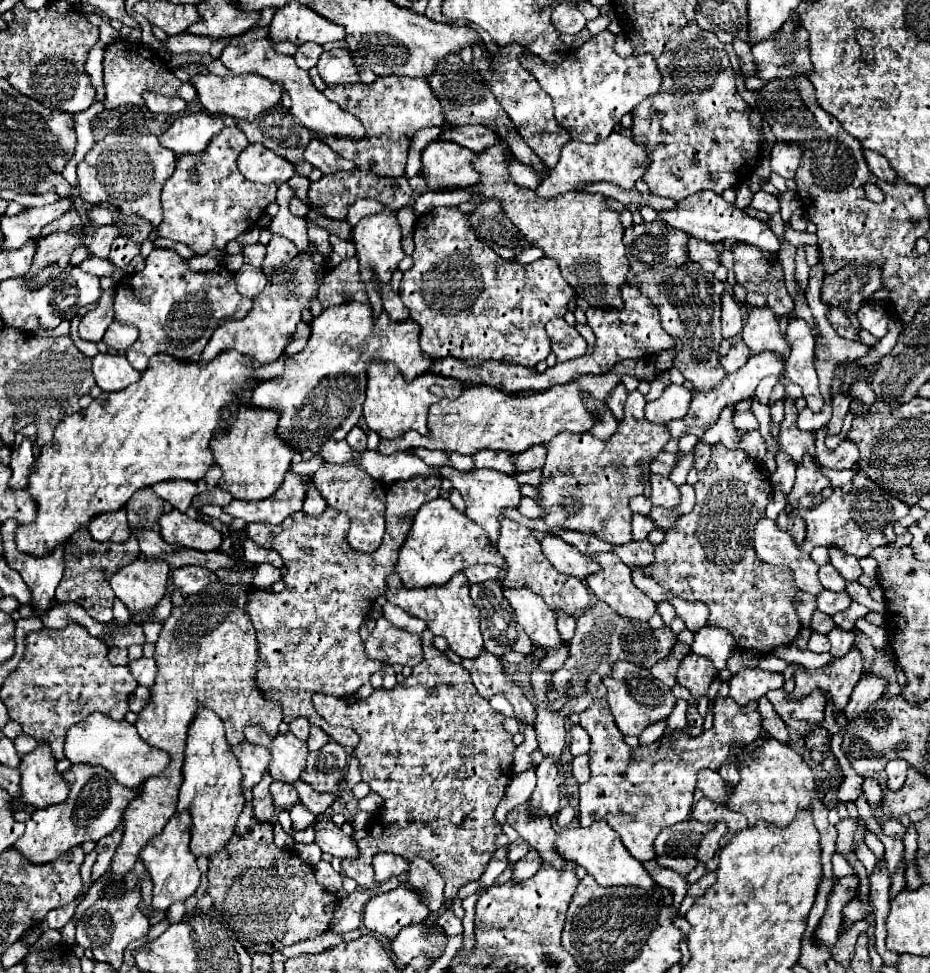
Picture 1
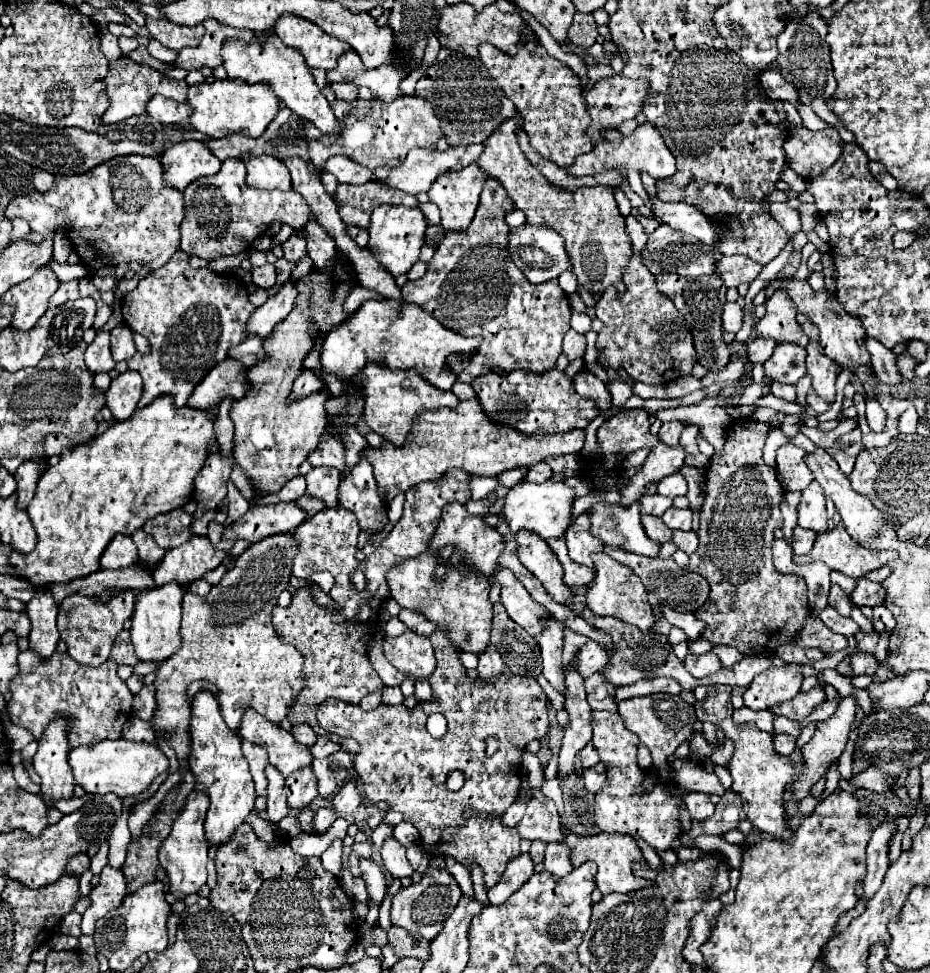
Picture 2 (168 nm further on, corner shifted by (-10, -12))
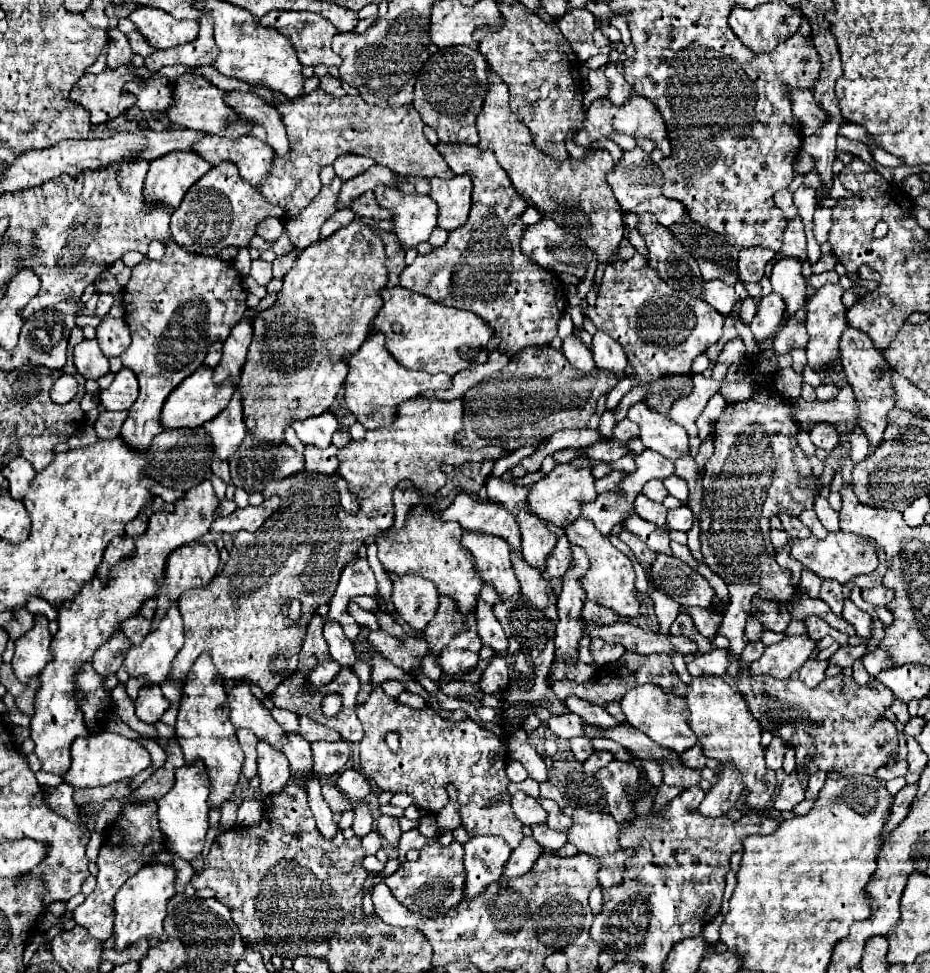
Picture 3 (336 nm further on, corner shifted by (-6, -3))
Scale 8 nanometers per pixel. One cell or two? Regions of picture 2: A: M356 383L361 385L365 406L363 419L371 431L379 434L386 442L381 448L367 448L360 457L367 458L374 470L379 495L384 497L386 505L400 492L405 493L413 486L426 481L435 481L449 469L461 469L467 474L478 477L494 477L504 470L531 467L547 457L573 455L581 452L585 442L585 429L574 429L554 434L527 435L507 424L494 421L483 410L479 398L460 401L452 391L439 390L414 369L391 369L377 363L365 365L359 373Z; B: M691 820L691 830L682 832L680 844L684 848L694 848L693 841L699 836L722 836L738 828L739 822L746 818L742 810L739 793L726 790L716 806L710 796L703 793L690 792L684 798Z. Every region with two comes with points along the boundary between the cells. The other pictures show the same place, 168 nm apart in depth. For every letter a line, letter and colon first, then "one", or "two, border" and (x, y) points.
A: two, border (459, 400), (454, 407), (423, 408), (413, 420), (402, 445), (397, 446), (386, 441)
B: two, border (716, 806), (714, 812), (709, 817), (703, 821), (693, 822)

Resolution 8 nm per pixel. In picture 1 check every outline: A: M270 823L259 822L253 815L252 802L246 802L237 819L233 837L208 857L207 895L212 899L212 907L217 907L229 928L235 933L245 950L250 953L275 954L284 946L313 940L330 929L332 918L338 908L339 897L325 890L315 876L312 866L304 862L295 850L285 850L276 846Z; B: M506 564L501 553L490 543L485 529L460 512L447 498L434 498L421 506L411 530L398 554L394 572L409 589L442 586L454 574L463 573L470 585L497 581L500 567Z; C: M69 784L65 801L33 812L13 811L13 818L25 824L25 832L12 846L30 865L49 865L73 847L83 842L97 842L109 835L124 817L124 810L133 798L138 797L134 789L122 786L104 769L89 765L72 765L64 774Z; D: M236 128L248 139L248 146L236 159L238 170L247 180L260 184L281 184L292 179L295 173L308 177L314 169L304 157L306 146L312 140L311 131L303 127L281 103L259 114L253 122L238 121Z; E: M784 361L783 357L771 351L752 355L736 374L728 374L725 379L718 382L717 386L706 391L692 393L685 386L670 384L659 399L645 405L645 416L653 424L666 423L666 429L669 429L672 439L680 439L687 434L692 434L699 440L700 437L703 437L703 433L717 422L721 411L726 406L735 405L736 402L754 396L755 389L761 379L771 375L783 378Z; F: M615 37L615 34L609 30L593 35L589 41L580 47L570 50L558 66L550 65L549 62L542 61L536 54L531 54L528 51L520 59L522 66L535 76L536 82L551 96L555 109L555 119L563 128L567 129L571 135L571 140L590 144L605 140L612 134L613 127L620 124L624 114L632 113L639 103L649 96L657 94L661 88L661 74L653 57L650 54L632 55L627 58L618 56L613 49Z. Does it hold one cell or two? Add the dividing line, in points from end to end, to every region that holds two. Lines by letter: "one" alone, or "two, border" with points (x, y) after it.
A: one
B: two, border (499, 567), (489, 563), (480, 563), (470, 565), (462, 572)
C: one
D: two, border (248, 143), (262, 143), (278, 155), (284, 157), (294, 167), (296, 172)
E: two, border (692, 393), (687, 412), (682, 417), (666, 423)
F: one

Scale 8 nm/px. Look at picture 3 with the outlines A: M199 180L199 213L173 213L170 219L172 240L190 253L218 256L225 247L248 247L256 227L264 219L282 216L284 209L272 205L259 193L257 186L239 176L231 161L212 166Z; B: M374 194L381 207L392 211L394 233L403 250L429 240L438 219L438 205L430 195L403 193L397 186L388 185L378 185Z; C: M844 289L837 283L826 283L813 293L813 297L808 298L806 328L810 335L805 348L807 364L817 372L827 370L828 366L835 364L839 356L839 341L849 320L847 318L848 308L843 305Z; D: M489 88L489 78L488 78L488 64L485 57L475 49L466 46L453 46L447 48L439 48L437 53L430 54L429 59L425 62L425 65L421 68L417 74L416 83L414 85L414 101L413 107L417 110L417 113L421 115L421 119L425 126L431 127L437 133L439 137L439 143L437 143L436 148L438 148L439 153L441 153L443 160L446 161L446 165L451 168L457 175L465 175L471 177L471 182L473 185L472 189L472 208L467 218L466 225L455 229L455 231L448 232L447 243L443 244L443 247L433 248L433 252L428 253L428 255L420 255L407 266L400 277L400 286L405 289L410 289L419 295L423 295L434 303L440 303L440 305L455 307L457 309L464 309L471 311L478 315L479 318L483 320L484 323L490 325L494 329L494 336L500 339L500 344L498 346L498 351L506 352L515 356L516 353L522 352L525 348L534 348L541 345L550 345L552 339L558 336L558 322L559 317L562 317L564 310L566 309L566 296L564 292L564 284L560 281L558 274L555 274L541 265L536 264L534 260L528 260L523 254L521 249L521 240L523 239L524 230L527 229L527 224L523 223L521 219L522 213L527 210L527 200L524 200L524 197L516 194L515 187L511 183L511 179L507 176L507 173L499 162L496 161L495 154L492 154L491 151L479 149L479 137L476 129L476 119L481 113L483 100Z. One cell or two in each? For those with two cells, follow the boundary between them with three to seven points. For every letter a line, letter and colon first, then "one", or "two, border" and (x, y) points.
A: one
B: one
C: one
D: two, border (439, 140), (458, 143), (477, 146)

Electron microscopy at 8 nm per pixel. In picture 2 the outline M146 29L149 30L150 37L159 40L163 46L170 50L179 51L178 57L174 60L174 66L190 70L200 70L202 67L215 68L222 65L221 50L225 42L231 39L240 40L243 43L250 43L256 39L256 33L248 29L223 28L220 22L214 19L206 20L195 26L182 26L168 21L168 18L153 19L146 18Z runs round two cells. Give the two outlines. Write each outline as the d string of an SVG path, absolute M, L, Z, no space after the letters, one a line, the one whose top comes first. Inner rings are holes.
M148 17L145 26L149 30L150 37L159 40L168 49L177 51L199 45L206 32L203 23L195 26L182 26L168 21L168 18Z
M214 19L202 22L205 26L205 35L195 47L183 48L174 60L174 66L190 70L200 70L202 67L215 68L222 65L221 50L225 42L231 39L250 43L256 39L256 33L248 29L223 28L220 22Z

